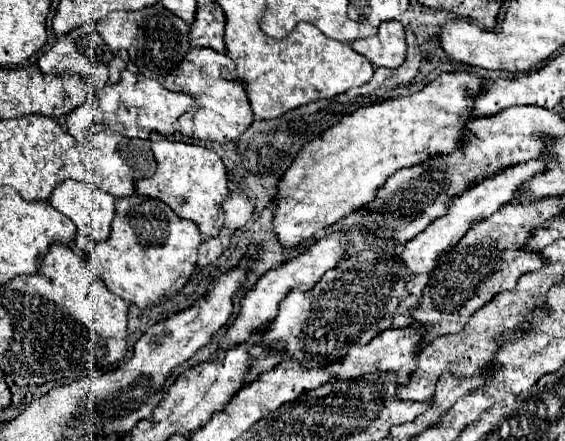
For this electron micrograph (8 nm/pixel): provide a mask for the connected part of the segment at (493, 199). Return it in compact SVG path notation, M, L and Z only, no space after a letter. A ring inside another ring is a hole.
M541 156L541 158L529 160L527 164L517 164L515 168L505 168L503 172L499 172L487 180L481 180L477 186L465 190L461 196L455 196L445 216L431 222L431 226L427 230L423 230L421 234L417 234L413 240L409 240L405 244L405 250L401 252L401 260L407 264L411 274L431 272L437 266L437 258L443 252L447 252L449 248L453 248L473 224L495 214L501 208L501 204L511 202L515 192L521 188L521 184L525 184L527 180L533 180L539 172L543 172L547 168L547 164L549 164L549 156Z

